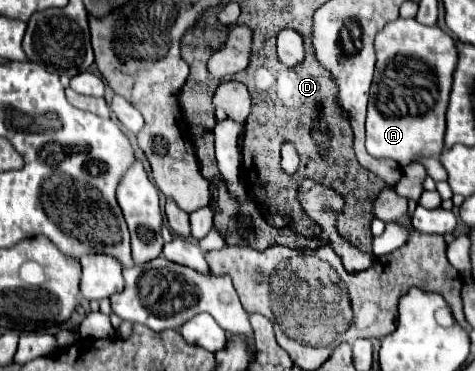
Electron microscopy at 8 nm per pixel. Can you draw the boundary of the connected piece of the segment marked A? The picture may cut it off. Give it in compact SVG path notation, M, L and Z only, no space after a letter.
M403 19L387 23L375 39L377 65L371 85L371 99L367 109L367 139L365 147L373 157L389 157L401 167L409 165L413 157L437 157L443 151L445 113L449 105L449 93L453 85L453 71L457 67L455 41L441 27L427 27L415 19Z

